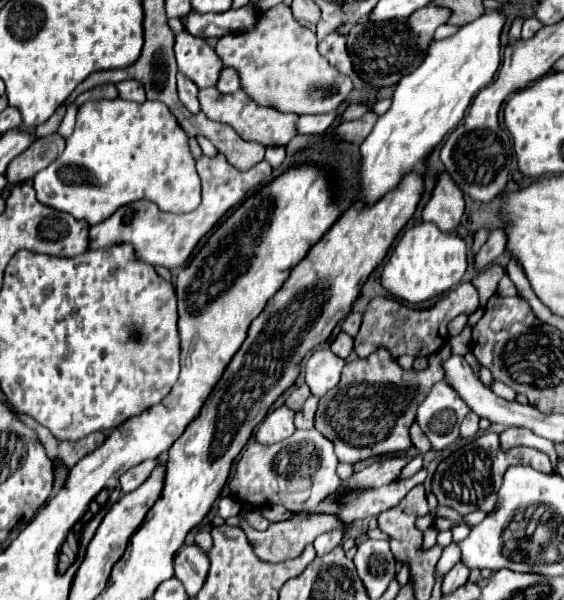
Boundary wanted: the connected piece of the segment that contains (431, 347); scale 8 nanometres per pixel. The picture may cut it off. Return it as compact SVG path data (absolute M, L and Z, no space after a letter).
M451 290L445 298L441 298L437 304L433 304L427 310L415 310L407 308L401 302L395 302L393 298L373 298L363 314L361 328L355 336L353 348L359 358L367 358L379 348L385 348L393 354L393 358L399 358L403 354L409 356L431 356L435 350L439 350L447 342L447 324L459 316L459 314L471 314L479 306L477 290Z

